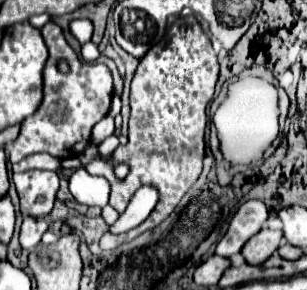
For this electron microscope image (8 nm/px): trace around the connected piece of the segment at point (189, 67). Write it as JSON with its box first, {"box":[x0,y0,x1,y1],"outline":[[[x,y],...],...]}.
{"box":[100,16,218,250],"outline":[[[194,16],[178,18],[164,42],[158,42],[148,50],[148,54],[140,60],[138,70],[132,80],[130,94],[130,132],[128,144],[124,148],[116,148],[112,158],[108,160],[108,172],[114,176],[114,168],[118,164],[128,166],[128,176],[112,184],[110,206],[116,210],[124,210],[134,196],[134,192],[142,186],[154,186],[158,190],[158,204],[144,224],[136,226],[126,234],[106,232],[100,238],[102,250],[112,250],[124,242],[130,242],[138,234],[156,228],[170,212],[178,206],[182,196],[190,190],[190,186],[198,180],[202,172],[204,152],[204,130],[206,130],[206,108],[214,96],[214,86],[218,80],[218,60],[210,46],[210,38],[202,32],[200,22]]]}

